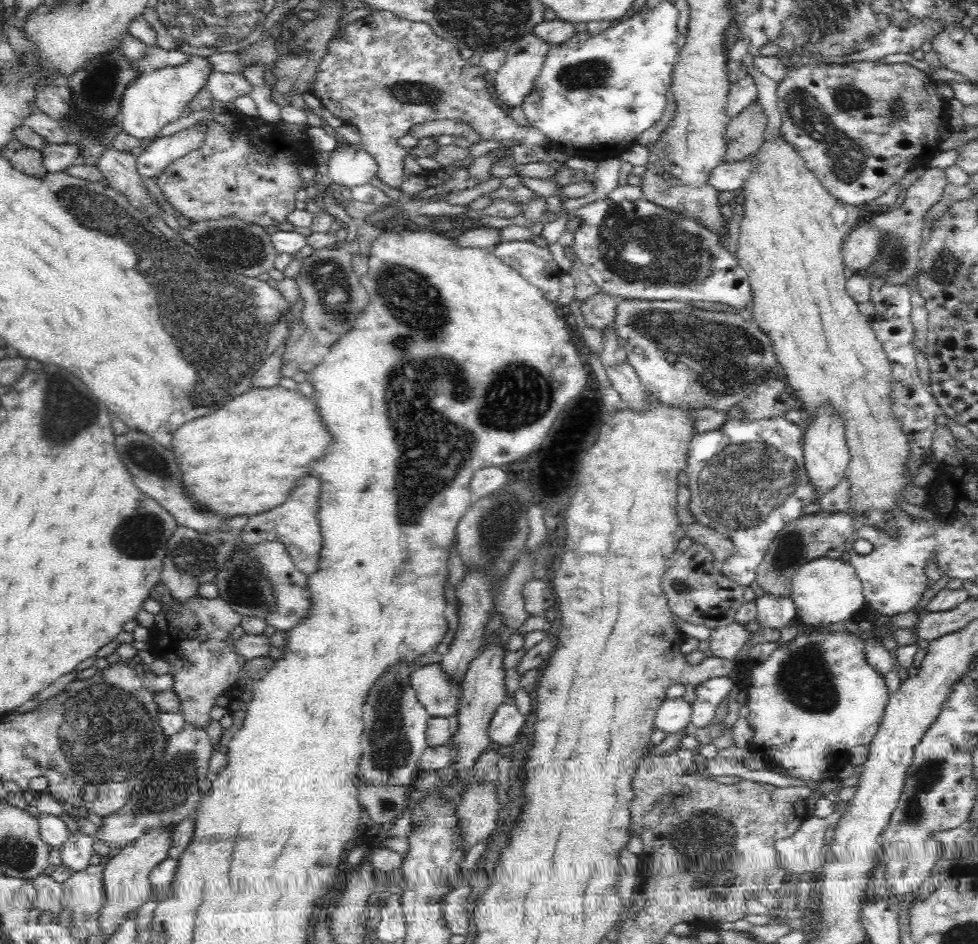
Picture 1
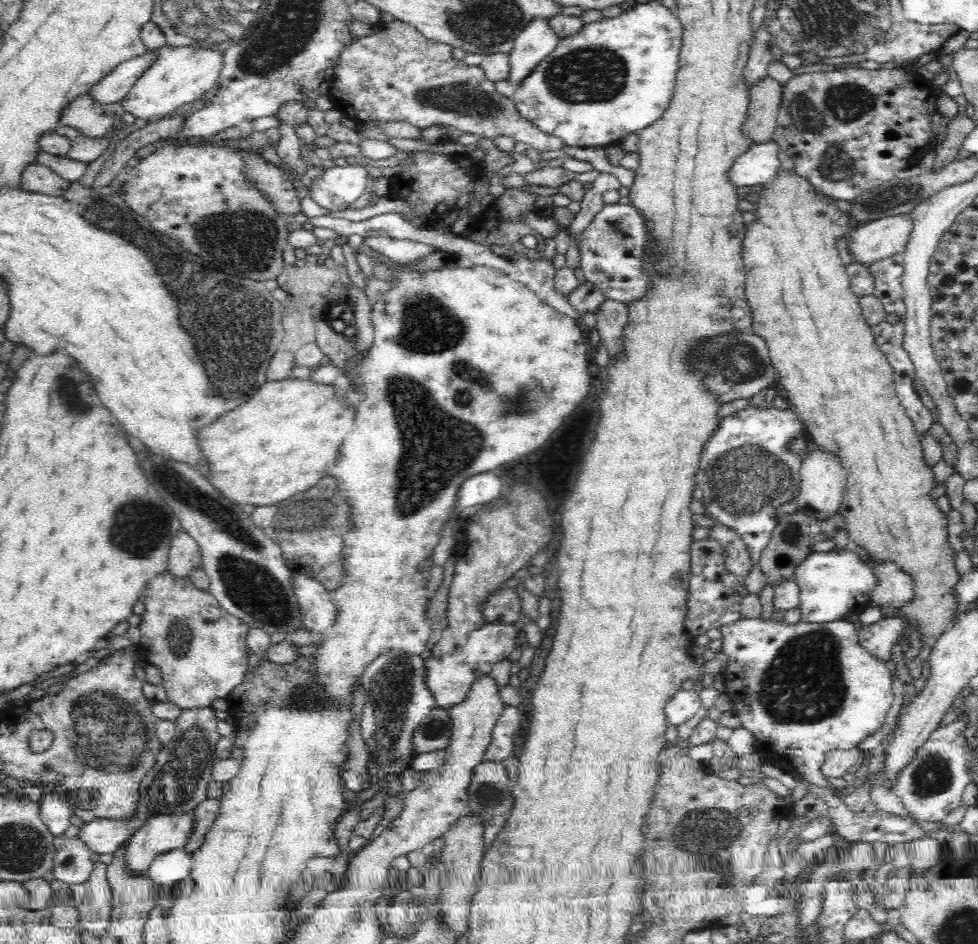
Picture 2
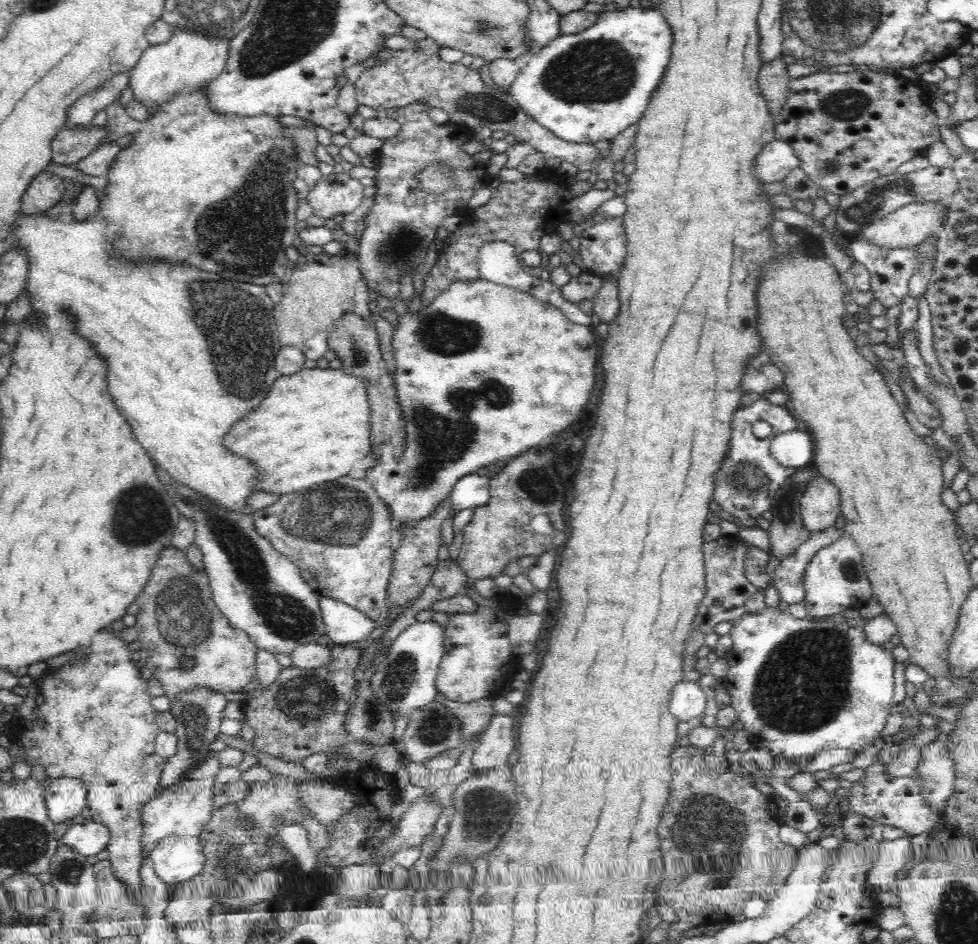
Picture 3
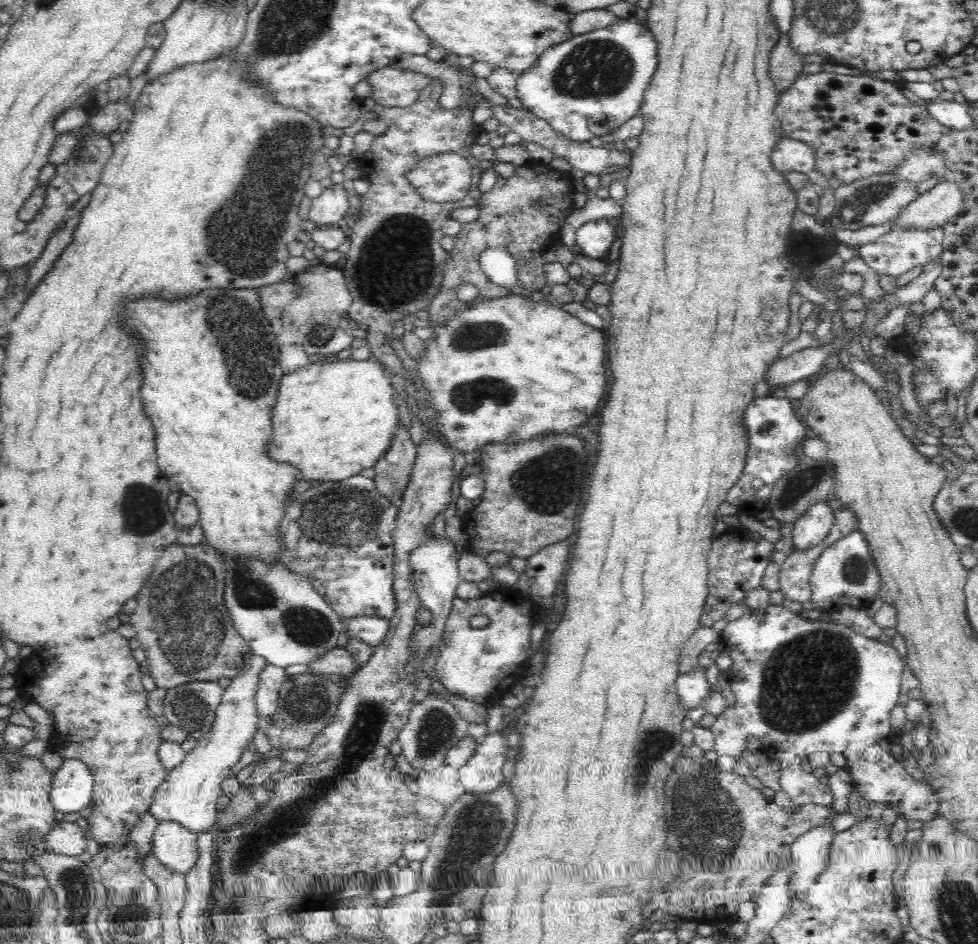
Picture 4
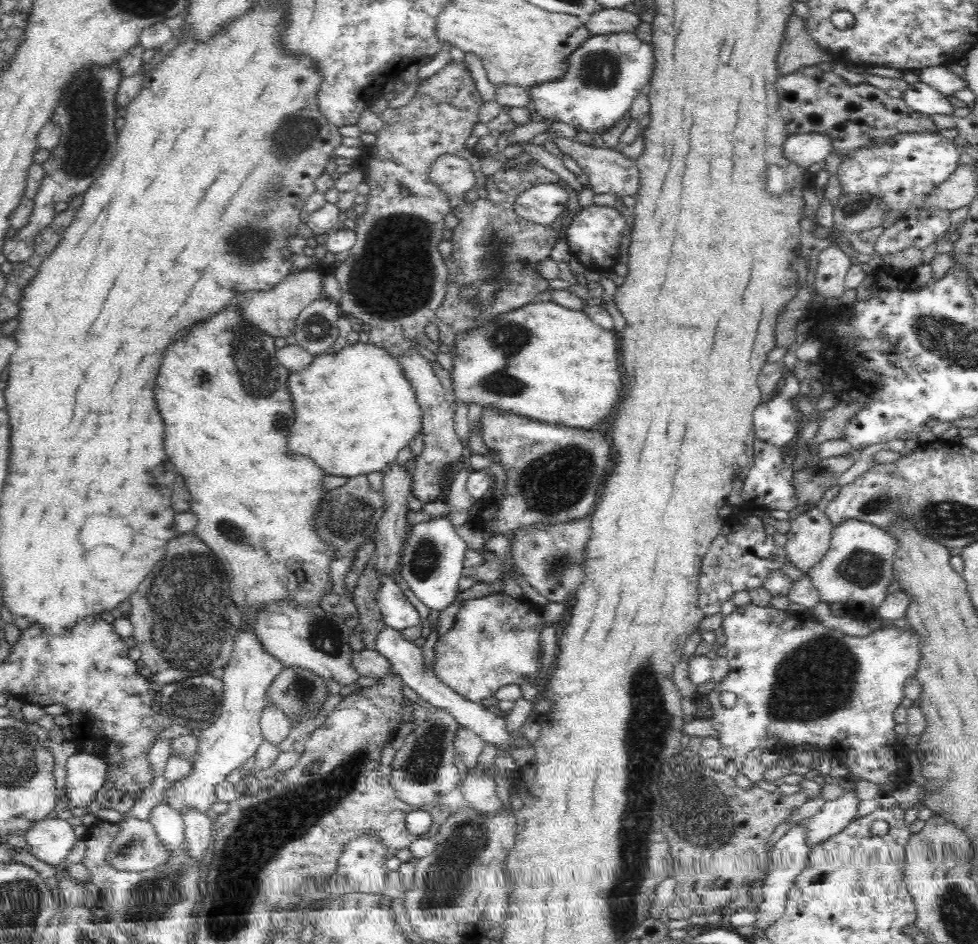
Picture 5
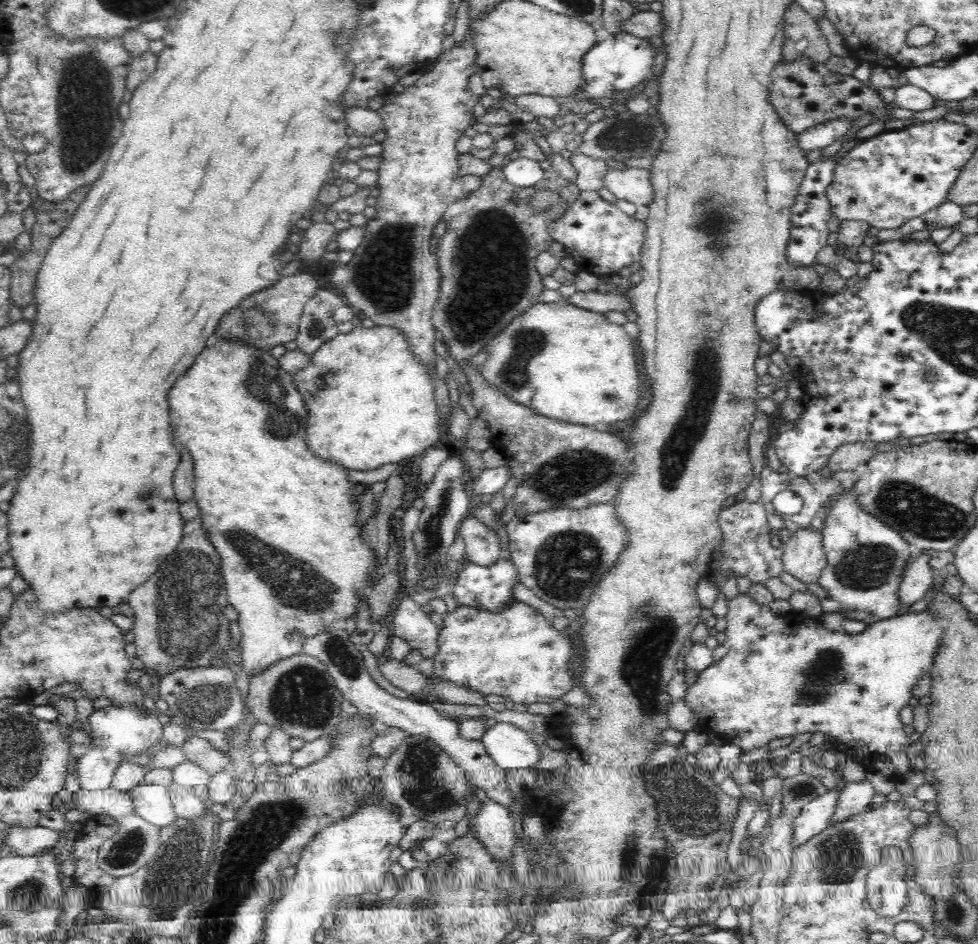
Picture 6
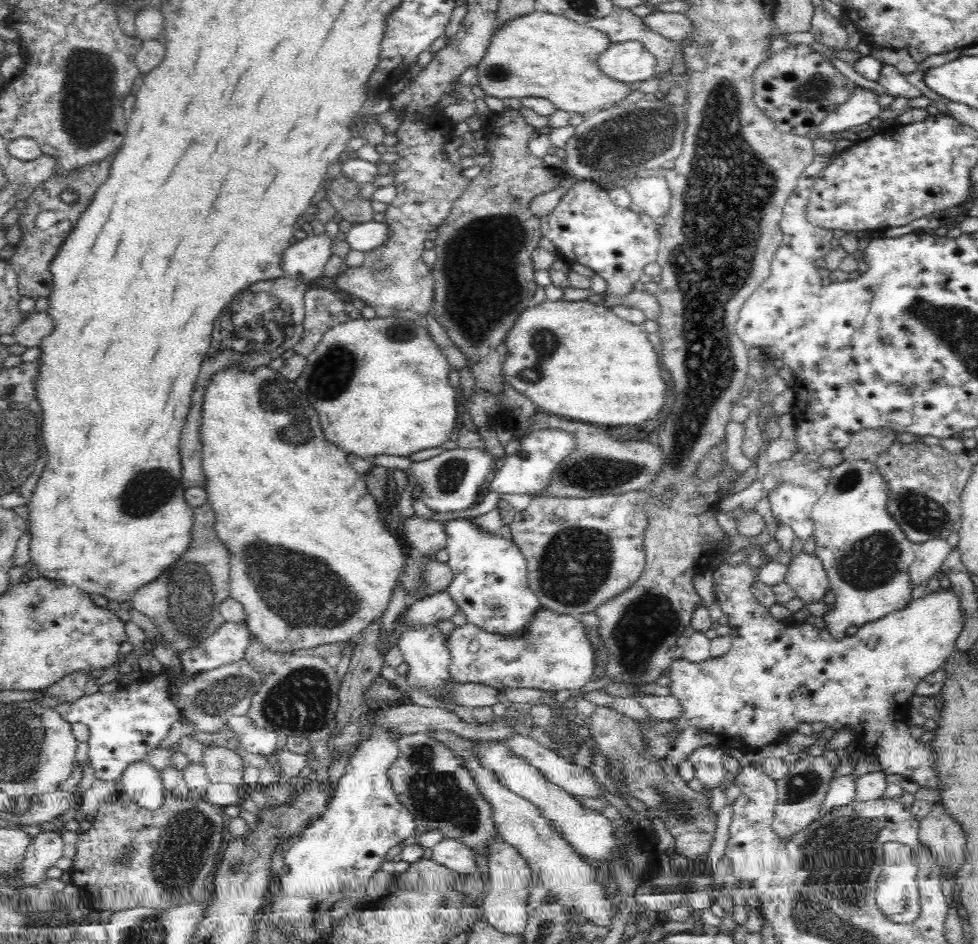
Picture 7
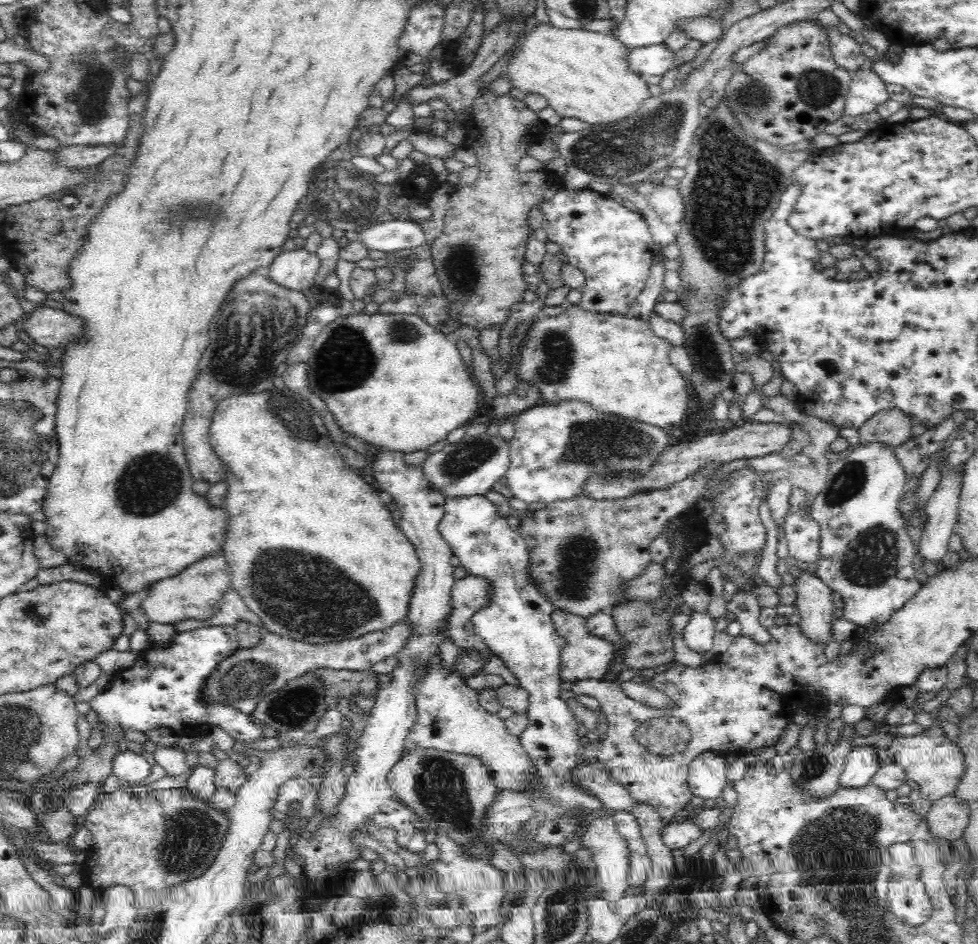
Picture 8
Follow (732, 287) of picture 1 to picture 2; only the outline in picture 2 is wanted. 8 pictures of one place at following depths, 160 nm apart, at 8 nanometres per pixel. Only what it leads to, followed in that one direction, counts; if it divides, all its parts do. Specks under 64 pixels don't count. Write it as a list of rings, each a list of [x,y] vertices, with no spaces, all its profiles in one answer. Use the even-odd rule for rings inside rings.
[[[618,202],[604,205],[602,210],[594,215],[592,222],[582,230],[577,240],[579,266],[586,280],[593,282],[604,293],[605,298],[626,305],[646,293],[648,275],[642,270],[641,255],[648,239],[642,214],[638,213],[634,205],[622,205]]]

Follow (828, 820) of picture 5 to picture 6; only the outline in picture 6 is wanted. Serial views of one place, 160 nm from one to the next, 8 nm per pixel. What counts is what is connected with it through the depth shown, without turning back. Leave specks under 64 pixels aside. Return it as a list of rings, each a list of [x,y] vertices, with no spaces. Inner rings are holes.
[[[866,778],[857,782],[848,782],[841,789],[834,816],[831,818],[829,824],[846,820],[846,818],[850,818],[850,816],[866,810],[871,805],[870,802],[872,802],[872,798],[874,798],[876,792],[874,785]]]

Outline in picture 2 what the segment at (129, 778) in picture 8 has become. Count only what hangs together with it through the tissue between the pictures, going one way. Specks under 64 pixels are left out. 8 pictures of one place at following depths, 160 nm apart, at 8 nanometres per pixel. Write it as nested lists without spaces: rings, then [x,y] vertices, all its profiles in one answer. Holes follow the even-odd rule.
[[[184,846],[168,850],[166,853],[158,854],[154,858],[149,870],[148,877],[155,886],[175,887],[178,882],[186,880],[191,874],[191,853],[186,852]]]

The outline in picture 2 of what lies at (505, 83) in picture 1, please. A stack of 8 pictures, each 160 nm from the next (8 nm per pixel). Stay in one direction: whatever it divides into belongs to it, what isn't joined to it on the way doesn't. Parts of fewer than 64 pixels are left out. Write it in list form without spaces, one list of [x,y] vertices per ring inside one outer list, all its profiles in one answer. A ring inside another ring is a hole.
[[[537,17],[521,29],[514,48],[509,54],[509,80],[518,86],[532,68],[546,55],[551,54],[561,40],[549,25],[550,17]]]

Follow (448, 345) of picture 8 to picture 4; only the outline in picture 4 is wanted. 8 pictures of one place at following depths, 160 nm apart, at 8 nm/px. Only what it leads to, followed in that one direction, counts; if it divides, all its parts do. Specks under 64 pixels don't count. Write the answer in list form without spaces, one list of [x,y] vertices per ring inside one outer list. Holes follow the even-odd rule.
[[[374,358],[318,361],[285,374],[272,410],[274,436],[267,454],[298,468],[297,480],[341,481],[374,468],[390,450],[399,422],[395,389]]]

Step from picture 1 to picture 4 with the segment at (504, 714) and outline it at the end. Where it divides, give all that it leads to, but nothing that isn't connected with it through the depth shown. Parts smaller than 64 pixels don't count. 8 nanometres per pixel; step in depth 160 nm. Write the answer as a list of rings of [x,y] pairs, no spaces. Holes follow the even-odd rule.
[[[487,733],[480,740],[470,760],[459,768],[459,780],[465,794],[484,794],[496,790],[503,782],[502,766],[508,750],[502,733]]]

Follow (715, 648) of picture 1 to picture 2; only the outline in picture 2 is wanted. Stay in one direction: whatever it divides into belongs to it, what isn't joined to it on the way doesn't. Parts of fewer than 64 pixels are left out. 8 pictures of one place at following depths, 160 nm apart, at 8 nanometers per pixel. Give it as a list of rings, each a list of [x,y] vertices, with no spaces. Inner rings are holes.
[[[744,618],[738,619],[732,623],[721,626],[719,628],[723,634],[723,653],[727,656],[727,666],[730,668],[736,666],[737,670],[730,670],[736,678],[732,681],[724,681],[724,693],[733,703],[732,712],[736,713],[740,718],[742,727],[746,728],[755,738],[755,742],[759,746],[772,746],[773,751],[784,758],[794,759],[794,772],[796,776],[806,778],[810,784],[829,789],[833,796],[843,799],[846,796],[845,788],[839,788],[831,785],[828,779],[820,773],[820,766],[824,762],[825,754],[828,751],[836,749],[850,750],[864,740],[867,736],[880,730],[886,720],[888,710],[892,706],[894,695],[892,694],[892,676],[887,668],[886,660],[880,660],[877,656],[870,654],[858,640],[857,628],[854,622],[850,620],[836,620],[832,622],[808,623],[799,621],[795,624],[786,623],[785,620],[772,620],[772,618]]]

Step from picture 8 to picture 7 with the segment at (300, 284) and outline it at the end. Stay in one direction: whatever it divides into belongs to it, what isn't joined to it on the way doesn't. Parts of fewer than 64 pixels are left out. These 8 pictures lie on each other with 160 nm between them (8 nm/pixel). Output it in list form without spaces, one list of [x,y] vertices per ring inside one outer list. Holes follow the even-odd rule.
[[[308,235],[282,254],[282,276],[313,281],[322,277],[324,265],[331,256],[332,241],[326,235]]]

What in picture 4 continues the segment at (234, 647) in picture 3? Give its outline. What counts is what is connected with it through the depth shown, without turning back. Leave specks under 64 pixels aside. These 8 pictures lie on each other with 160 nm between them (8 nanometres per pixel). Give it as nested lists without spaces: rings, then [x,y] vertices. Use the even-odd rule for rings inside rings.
[[[178,542],[168,545],[166,550],[162,552],[162,556],[154,562],[154,572],[152,576],[146,580],[146,586],[142,586],[142,590],[136,594],[136,602],[138,602],[138,608],[133,610],[130,614],[129,623],[134,628],[135,637],[140,641],[140,647],[144,651],[146,658],[146,664],[150,668],[149,675],[153,678],[158,687],[165,689],[172,688],[188,682],[194,681],[228,681],[238,674],[239,669],[243,666],[242,654],[246,654],[251,648],[248,643],[239,635],[239,632],[233,627],[233,620],[229,615],[228,609],[225,605],[224,592],[225,592],[225,576],[226,569],[224,569],[224,562],[222,561],[222,555],[212,548],[210,545],[205,545],[203,542],[200,544],[194,544],[194,546],[186,546]]]

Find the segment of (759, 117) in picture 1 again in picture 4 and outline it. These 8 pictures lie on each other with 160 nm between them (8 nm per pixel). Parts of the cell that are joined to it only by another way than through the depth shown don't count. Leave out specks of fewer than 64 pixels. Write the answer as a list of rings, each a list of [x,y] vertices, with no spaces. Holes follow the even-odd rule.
[[[782,33],[779,42],[769,56],[769,75],[779,92],[784,92],[792,86],[798,74],[803,72],[802,67],[805,63],[803,56],[792,49],[790,34]]]

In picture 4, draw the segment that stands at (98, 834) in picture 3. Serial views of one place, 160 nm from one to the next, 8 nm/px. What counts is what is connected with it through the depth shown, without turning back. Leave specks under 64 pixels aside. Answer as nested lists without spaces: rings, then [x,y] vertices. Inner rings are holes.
[[[55,820],[45,837],[44,852],[77,857],[83,852],[86,838],[77,823]]]

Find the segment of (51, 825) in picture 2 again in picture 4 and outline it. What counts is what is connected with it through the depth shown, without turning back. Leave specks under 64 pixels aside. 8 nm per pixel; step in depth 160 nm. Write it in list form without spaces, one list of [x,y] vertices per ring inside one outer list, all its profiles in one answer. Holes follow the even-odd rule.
[[[64,758],[62,765],[53,773],[49,797],[55,810],[62,810],[66,814],[80,812],[86,806],[91,806],[93,788],[94,779],[89,766],[76,758]]]

